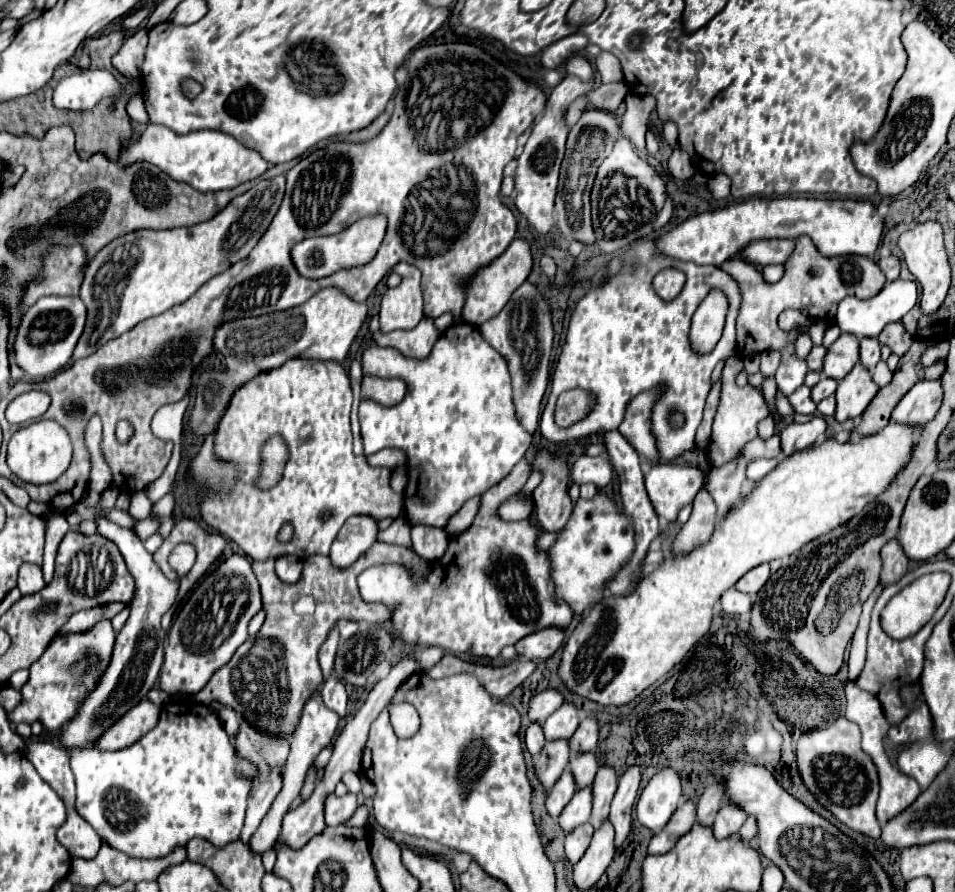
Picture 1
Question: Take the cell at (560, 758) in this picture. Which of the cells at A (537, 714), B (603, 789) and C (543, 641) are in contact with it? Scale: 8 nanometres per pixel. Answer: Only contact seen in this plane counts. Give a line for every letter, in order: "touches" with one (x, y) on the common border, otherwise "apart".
A: apart
B: apart
C: apart

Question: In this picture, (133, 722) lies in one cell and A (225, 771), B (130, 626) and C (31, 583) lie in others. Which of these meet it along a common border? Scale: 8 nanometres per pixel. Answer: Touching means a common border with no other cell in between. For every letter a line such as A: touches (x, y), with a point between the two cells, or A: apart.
A: touches (132, 742)
B: touches (119, 717)
C: apart

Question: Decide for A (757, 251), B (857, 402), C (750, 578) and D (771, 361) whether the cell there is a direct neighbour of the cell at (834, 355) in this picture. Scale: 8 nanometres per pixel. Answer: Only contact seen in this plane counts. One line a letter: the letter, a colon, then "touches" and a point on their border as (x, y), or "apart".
A: apart
B: touches (848, 372)
C: apart
D: apart

